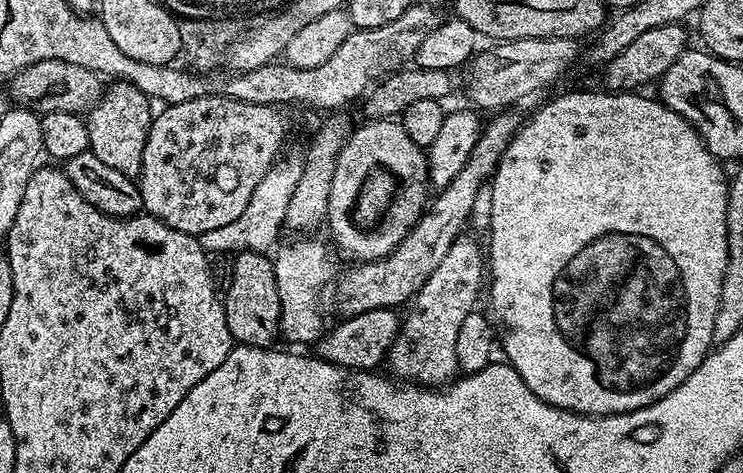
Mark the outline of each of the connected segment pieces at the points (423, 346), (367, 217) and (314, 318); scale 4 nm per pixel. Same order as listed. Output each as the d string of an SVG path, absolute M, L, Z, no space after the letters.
M463 234L450 246L446 258L442 258L442 266L426 278L422 290L418 290L410 301L410 307L403 317L400 332L394 338L386 357L386 368L395 379L401 382L422 384L429 388L440 388L447 385L458 372L458 353L454 350L458 339L458 330L465 320L466 314L470 314L477 307L476 299L480 296L480 283L486 280L486 258L482 248L471 240L468 234Z
M395 119L386 120L368 120L360 129L353 131L349 135L344 144L344 148L337 158L337 168L333 174L333 186L330 187L329 208L326 219L326 227L332 231L331 243L341 248L348 256L353 256L353 261L367 262L369 260L382 260L385 256L389 256L391 252L402 242L402 238L406 238L411 234L412 227L419 222L420 217L426 211L426 205L430 200L430 181L428 178L428 158L425 149L419 148L414 142L410 142L410 134L406 134L404 127Z
M292 240L289 244L283 244L279 245L280 253L276 252L274 256L280 299L280 331L285 341L288 339L296 344L312 346L325 327L324 316L320 313L316 295L333 283L337 275L336 268L328 261L327 243L324 245L320 240Z

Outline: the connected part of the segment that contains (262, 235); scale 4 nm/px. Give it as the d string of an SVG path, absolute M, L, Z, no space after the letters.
M292 154L284 158L276 161L267 170L252 192L248 205L236 219L221 228L214 228L212 231L199 235L198 239L205 252L209 254L228 251L228 253L237 251L267 253L272 250L270 249L272 246L275 247L279 241L278 234L285 225L288 202L290 202L290 197L303 171L303 159L300 156Z

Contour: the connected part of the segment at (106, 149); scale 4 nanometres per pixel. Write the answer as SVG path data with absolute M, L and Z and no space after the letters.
M112 82L101 91L97 101L86 113L88 126L88 147L106 166L122 170L122 174L139 177L142 166L142 154L150 134L154 108L150 97L142 94L138 86L123 82Z

